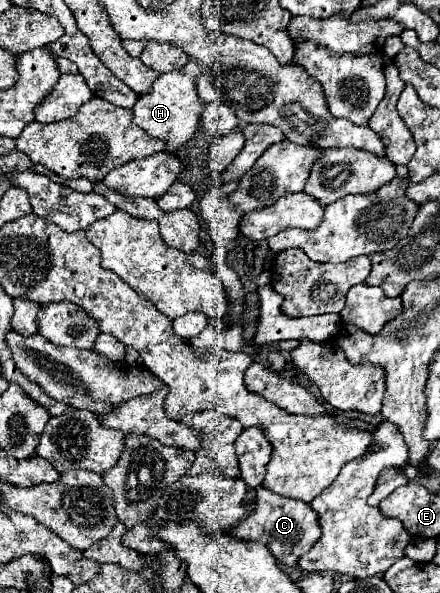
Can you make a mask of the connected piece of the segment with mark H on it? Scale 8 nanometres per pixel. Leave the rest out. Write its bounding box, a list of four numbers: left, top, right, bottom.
[133,60,205,154]

